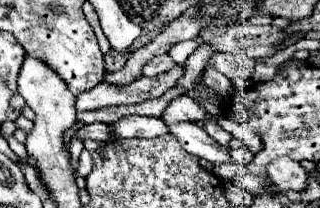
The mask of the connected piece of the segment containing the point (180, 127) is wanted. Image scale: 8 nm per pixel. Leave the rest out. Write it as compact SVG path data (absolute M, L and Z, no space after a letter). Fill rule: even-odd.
M176 122L168 126L170 134L184 146L186 152L204 158L212 164L226 164L232 162L228 148L220 146L214 138L206 134L206 130L194 122Z

